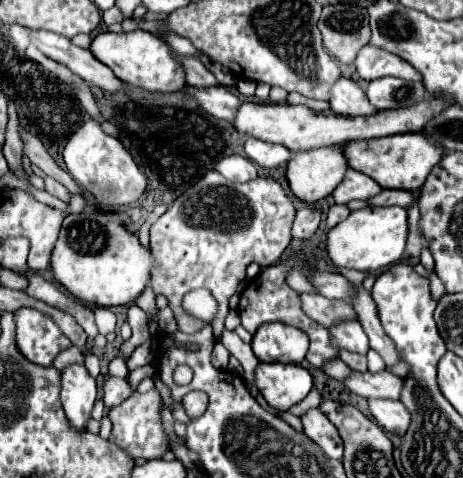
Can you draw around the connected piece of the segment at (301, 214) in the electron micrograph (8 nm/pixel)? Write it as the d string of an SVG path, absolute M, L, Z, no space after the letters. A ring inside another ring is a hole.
M299 208L291 226L291 236L307 240L315 234L317 226L319 226L319 212L311 208Z

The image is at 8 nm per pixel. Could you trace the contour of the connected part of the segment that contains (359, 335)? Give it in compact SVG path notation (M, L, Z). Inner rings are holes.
M341 320L333 326L327 328L329 334L331 334L331 342L333 346L343 352L343 350L349 350L349 352L357 352L357 354L367 354L369 350L369 338L367 334L363 332L361 324L357 320Z

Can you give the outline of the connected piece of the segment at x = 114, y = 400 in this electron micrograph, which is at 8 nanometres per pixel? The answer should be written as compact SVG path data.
M113 376L113 378L109 378L109 380L105 382L103 394L105 394L105 396L103 396L103 398L105 398L105 408L109 410L109 408L121 404L123 400L127 400L127 398L131 396L131 388L129 388L127 380Z

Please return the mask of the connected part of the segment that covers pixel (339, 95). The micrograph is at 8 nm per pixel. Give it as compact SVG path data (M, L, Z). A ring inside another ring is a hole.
M341 76L333 84L329 104L331 104L333 112L345 114L345 116L369 116L369 114L377 112L369 104L369 100L367 100L365 92L361 90L361 86L355 80L345 78L345 76Z

